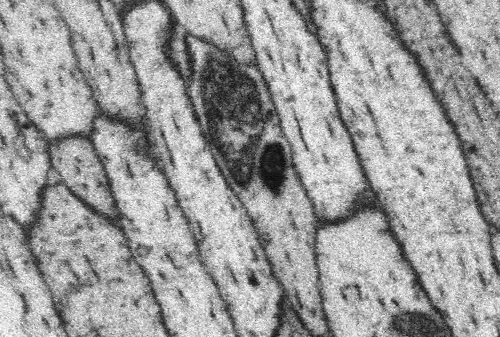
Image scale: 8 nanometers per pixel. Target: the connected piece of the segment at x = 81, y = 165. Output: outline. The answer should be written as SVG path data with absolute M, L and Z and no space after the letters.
M75 137L75 139L65 139L61 143L51 143L49 145L49 153L51 153L51 163L57 169L57 173L61 175L63 183L89 207L93 207L97 213L109 217L113 221L113 225L117 225L117 209L115 209L115 199L109 187L109 180L105 174L103 162L99 159L98 153L87 137Z

